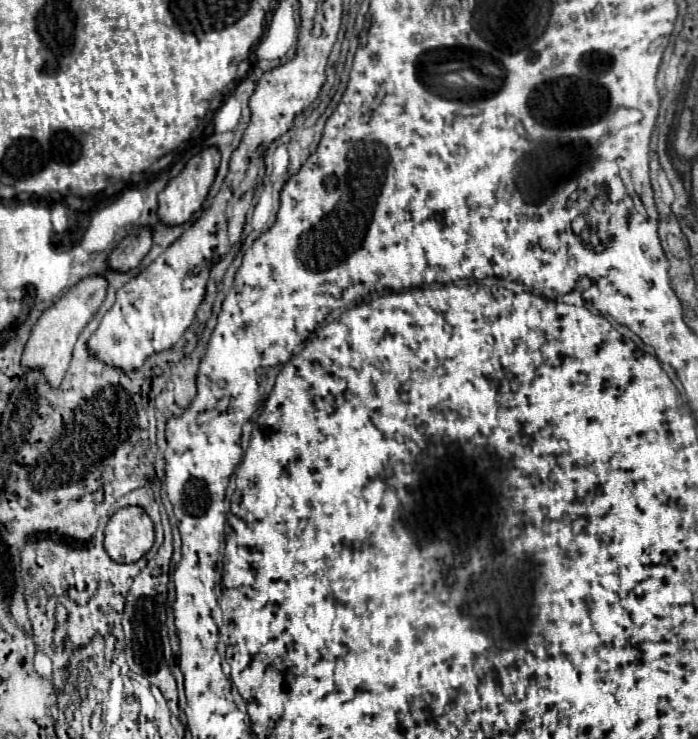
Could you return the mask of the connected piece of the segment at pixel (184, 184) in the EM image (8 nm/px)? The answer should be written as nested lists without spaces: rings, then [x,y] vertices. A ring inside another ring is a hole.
[[[206,147],[202,149],[198,155],[194,155],[186,167],[182,169],[180,175],[176,175],[168,185],[166,189],[158,195],[158,215],[164,223],[168,225],[180,225],[180,223],[186,223],[204,203],[206,195],[208,195],[208,189],[210,185],[214,183],[214,177],[216,177],[216,169],[220,165],[220,151],[216,147]]]

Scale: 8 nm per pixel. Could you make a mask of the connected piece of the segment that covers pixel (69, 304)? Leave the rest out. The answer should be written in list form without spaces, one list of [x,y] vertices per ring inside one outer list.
[[[94,273],[94,275],[88,275],[88,277],[80,279],[52,307],[48,307],[40,315],[36,325],[32,327],[32,335],[30,335],[30,339],[26,343],[26,349],[24,349],[24,355],[22,355],[22,365],[32,367],[32,369],[34,367],[42,369],[46,373],[46,379],[50,381],[50,385],[58,387],[66,369],[68,369],[68,363],[72,359],[74,343],[78,341],[80,331],[90,323],[90,319],[100,309],[104,297],[106,297],[106,289],[108,289],[108,281],[102,275]]]

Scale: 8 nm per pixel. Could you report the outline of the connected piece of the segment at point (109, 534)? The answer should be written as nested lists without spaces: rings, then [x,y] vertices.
[[[142,507],[118,509],[104,533],[104,547],[116,563],[134,563],[154,545],[154,523]]]

